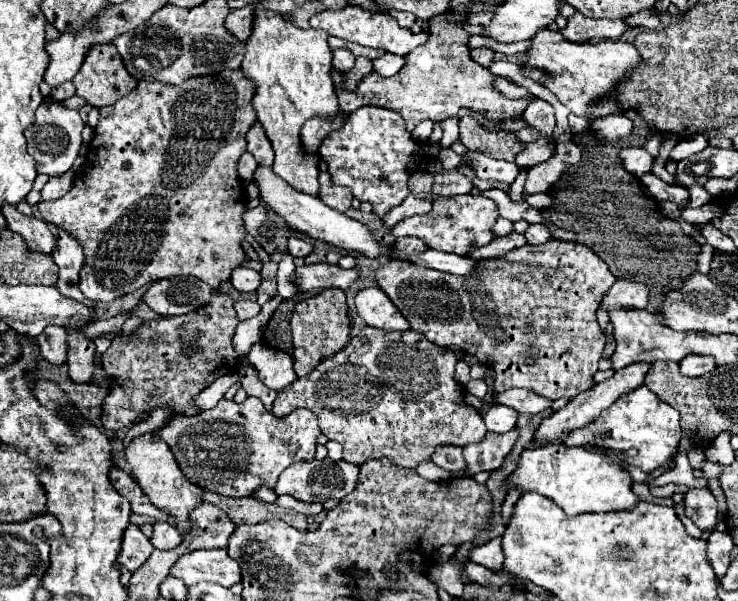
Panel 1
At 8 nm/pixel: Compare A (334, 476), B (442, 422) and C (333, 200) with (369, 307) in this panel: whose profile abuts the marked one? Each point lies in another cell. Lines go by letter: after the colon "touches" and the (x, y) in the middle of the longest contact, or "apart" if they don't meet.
A: apart
B: touches (387, 330)
C: apart

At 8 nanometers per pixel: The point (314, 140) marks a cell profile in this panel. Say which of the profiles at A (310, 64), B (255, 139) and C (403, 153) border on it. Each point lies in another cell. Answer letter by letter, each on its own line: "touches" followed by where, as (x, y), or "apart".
A: touches (306, 122)
B: apart
C: touches (332, 132)

